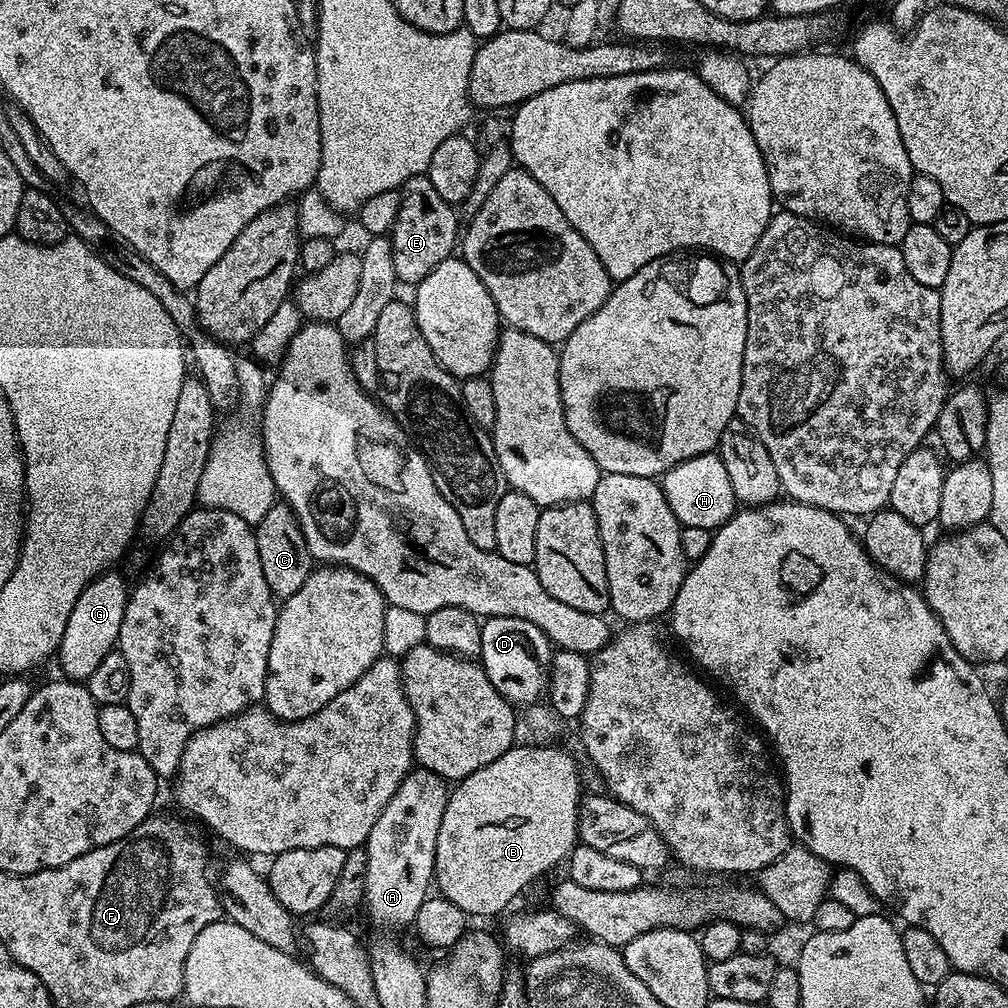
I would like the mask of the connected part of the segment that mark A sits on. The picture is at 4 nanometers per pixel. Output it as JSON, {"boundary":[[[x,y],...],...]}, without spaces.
{"boundary":[[[421,768],[413,769],[374,822],[364,845],[367,866],[363,898],[374,923],[385,924],[388,928],[411,925],[418,914],[418,906],[428,899],[435,879],[438,830],[445,813],[447,793],[447,785],[440,776]]]}

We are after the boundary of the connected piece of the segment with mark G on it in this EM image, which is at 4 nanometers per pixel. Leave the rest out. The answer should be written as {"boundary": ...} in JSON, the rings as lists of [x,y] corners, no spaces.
{"boundary":[[[105,570],[95,576],[78,594],[78,602],[74,602],[74,610],[70,610],[70,618],[66,622],[66,634],[62,634],[62,642],[58,649],[58,661],[65,677],[77,682],[87,682],[90,674],[102,663],[102,658],[110,654],[120,643],[122,618],[128,605],[130,584],[127,584],[116,570]]]}

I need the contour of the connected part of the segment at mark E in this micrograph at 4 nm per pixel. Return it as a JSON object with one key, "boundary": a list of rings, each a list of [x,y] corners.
{"boundary":[[[427,175],[407,180],[402,193],[401,208],[390,231],[392,257],[397,281],[404,283],[405,280],[409,286],[415,286],[422,278],[426,278],[426,274],[430,274],[430,270],[434,270],[434,266],[438,266],[438,262],[449,259],[455,253],[452,252],[455,248],[457,251],[457,209],[438,194]]]}

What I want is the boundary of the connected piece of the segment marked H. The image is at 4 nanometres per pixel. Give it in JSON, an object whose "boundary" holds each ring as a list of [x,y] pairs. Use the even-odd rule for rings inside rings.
{"boundary":[[[715,451],[678,462],[678,466],[664,473],[662,487],[666,502],[670,502],[670,510],[674,510],[674,518],[682,526],[702,526],[715,530],[721,528],[738,510],[734,486],[730,486],[726,466],[722,466],[722,458]]]}

